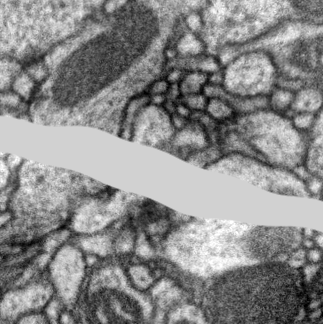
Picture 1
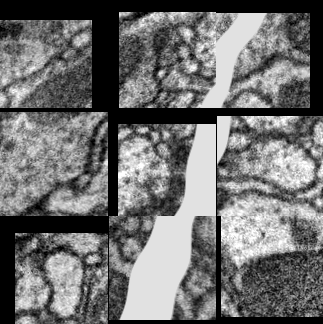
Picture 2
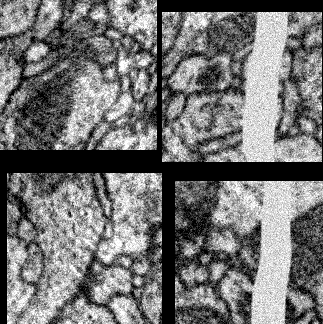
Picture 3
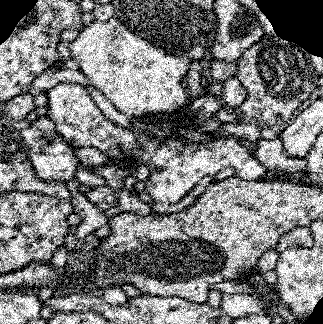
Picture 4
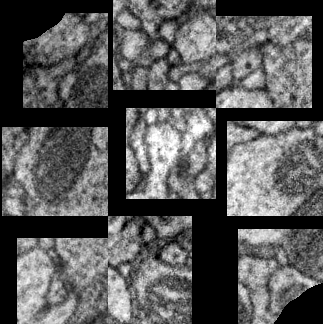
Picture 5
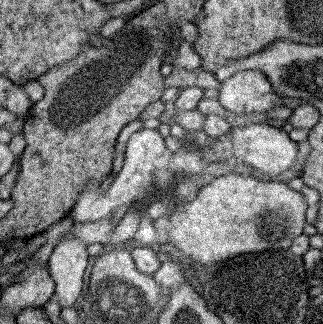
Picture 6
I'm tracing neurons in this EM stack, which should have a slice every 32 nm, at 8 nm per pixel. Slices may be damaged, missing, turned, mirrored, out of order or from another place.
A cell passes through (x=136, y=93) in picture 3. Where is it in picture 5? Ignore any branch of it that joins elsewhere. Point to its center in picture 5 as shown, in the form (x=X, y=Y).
(x=159, y=78)

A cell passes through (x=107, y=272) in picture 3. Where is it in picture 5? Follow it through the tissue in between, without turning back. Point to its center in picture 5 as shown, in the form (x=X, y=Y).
(x=129, y=249)

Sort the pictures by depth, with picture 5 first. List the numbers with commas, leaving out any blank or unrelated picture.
5, 1, 6, 2, 4, 3

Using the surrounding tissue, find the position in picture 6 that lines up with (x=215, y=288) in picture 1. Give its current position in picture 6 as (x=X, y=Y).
(x=218, y=277)

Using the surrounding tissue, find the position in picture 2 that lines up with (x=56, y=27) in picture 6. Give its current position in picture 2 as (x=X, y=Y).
(x=24, y=39)

